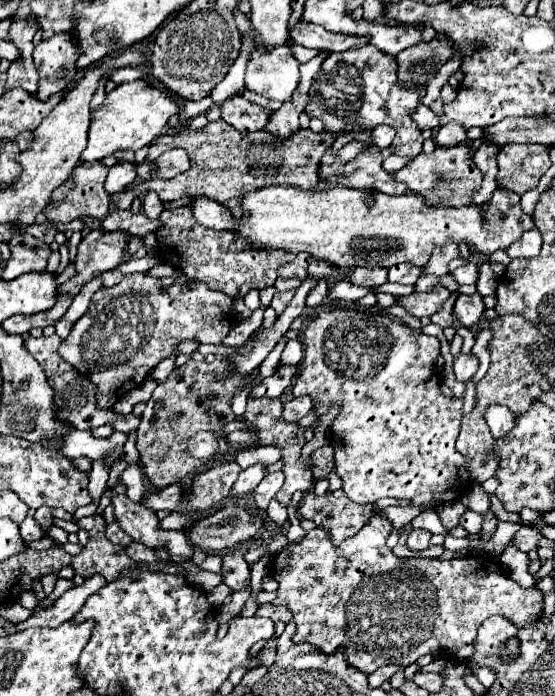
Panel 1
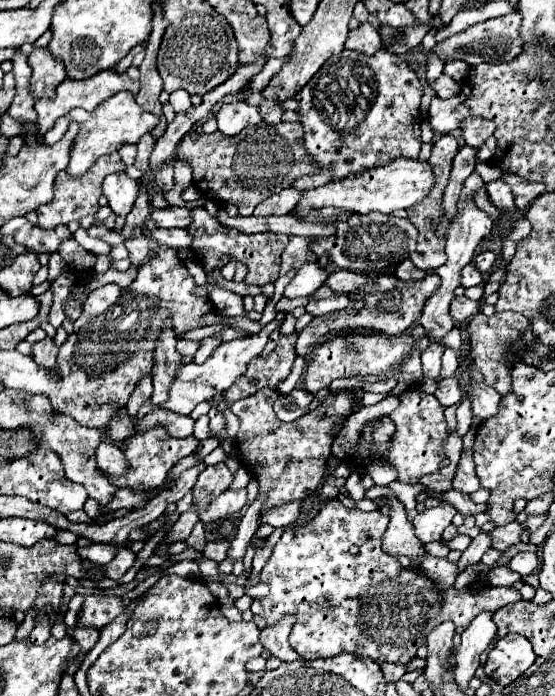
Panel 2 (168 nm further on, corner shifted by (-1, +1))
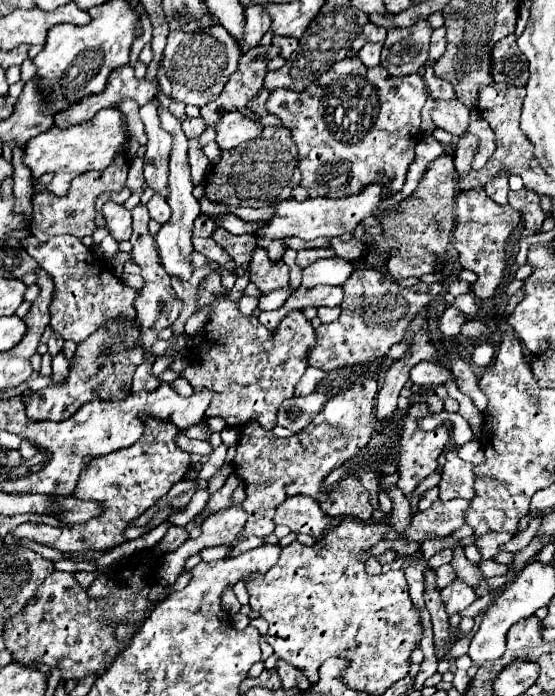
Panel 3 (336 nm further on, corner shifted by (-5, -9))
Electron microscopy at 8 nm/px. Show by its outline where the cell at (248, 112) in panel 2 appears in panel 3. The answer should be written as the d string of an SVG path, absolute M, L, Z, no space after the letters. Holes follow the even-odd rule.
M230 111L216 123L216 143L220 149L234 149L244 141L254 139L260 131L260 123L244 117L238 111Z

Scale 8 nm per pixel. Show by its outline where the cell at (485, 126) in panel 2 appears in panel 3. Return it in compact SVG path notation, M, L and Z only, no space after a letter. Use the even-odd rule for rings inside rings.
M436 101L436 107L430 111L430 117L436 127L460 137L468 129L470 109L458 101Z

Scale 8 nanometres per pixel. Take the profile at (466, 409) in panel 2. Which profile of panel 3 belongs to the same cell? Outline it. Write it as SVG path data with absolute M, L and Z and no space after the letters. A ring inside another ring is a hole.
M446 453L446 465L442 469L442 481L440 481L440 499L454 499L474 497L474 465L466 463L458 457L458 453Z

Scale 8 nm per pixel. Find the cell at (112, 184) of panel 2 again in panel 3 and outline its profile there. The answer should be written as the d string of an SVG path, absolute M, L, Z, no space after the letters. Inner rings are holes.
M108 201L102 209L102 215L106 219L106 227L110 231L110 235L120 243L120 241L128 241L132 235L132 215L124 205L112 203Z

